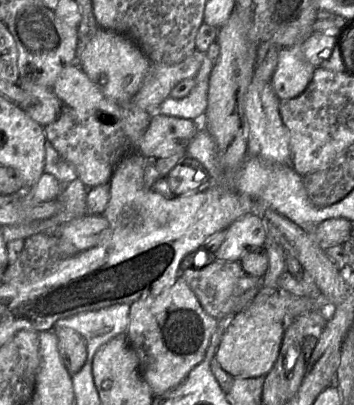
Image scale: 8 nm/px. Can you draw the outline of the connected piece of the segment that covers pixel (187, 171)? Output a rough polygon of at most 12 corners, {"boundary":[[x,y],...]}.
{"boundary":[[188,155],[166,178],[174,196],[212,184],[206,168]]}

